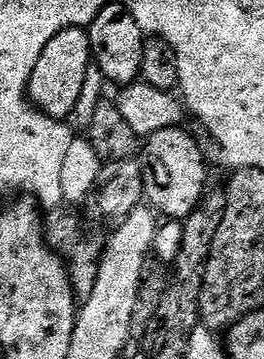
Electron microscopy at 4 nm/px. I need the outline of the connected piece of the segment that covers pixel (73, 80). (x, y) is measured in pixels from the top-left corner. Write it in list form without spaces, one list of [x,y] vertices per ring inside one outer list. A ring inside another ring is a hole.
[[[65,28],[44,46],[40,59],[36,62],[36,70],[32,70],[28,85],[28,99],[38,111],[53,120],[62,122],[64,118],[73,117],[76,102],[80,98],[84,78],[88,78],[88,70],[92,66],[90,55],[90,33],[86,28]]]

